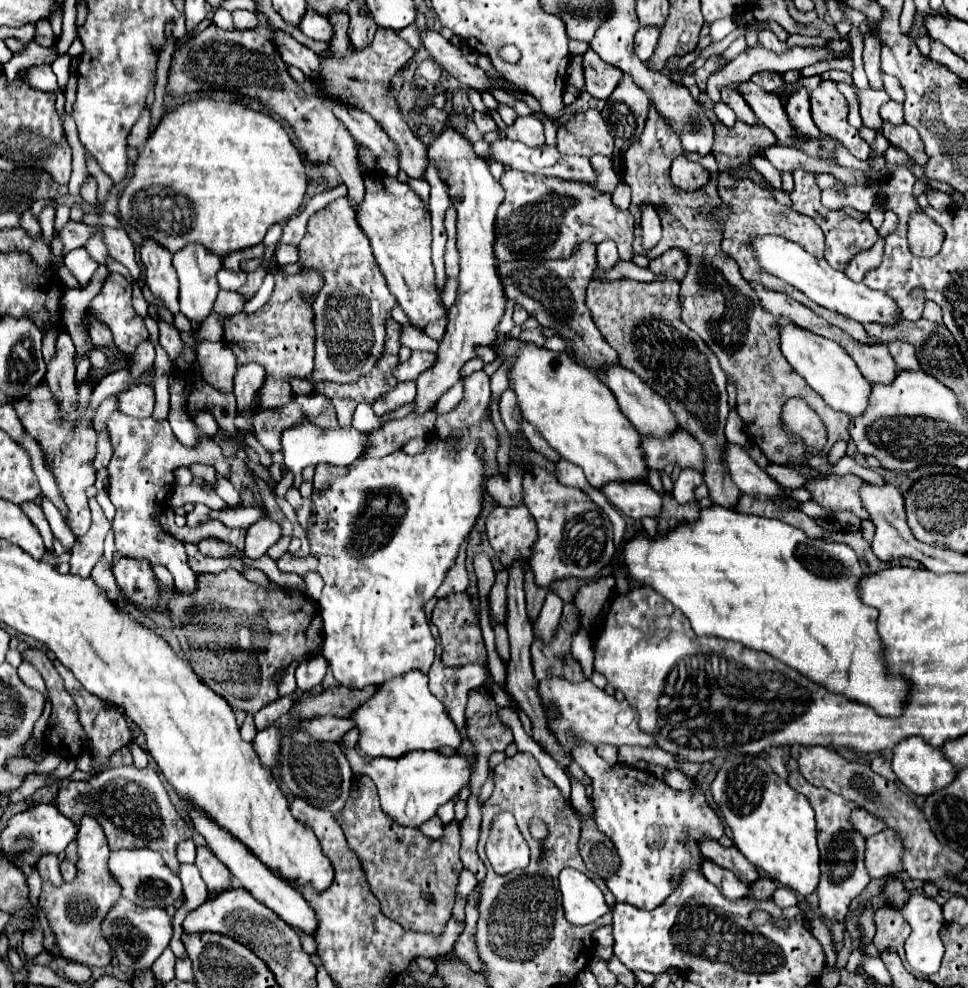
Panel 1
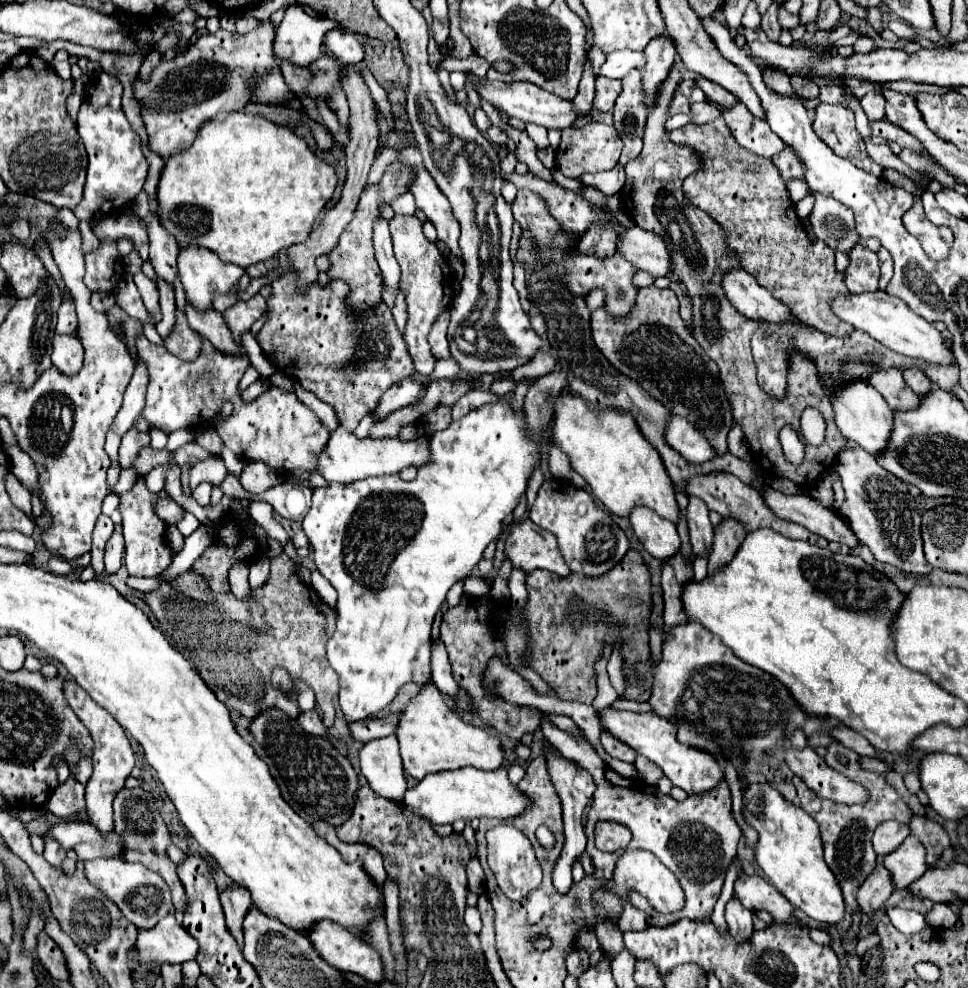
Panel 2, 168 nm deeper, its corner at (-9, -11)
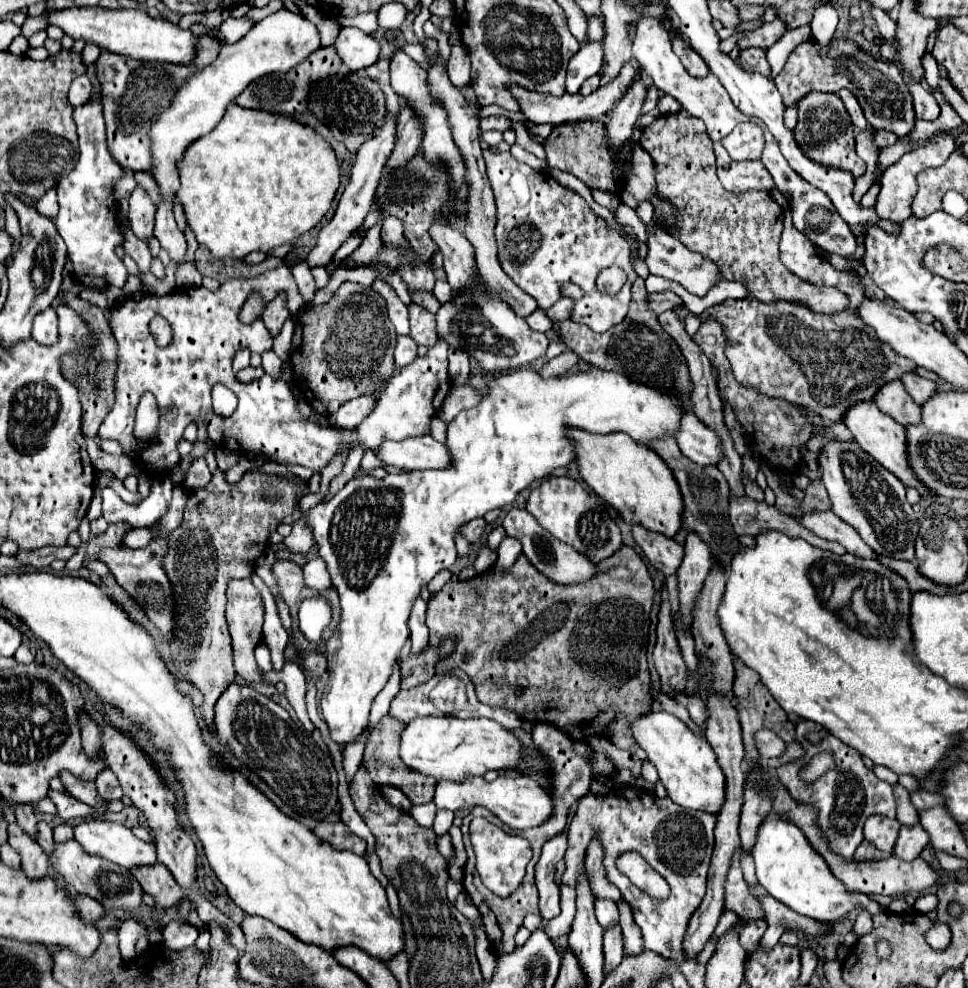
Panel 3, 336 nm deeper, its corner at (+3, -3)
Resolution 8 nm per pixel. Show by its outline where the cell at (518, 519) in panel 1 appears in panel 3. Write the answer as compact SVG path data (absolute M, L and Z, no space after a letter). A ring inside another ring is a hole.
M526 509L508 511L502 525L506 529L506 535L512 535L522 543L522 553L546 579L552 579L554 583L560 585L568 585L568 583L582 583L590 577L596 577L596 563L586 559L586 555L576 553L574 547L560 543L550 531L544 531L544 527L540 527L540 523Z

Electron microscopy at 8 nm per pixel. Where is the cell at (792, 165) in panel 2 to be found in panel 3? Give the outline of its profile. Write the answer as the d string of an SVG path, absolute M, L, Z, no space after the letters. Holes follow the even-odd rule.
M714 143L716 169L722 187L730 193L744 193L750 189L770 191L774 181L760 161L732 161L722 143Z

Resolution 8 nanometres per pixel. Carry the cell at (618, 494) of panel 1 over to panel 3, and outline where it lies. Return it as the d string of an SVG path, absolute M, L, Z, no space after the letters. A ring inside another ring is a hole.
M634 525L632 533L634 533L636 543L642 547L646 559L650 561L650 565L654 569L664 573L664 577L676 575L676 571L680 567L680 559L684 559L682 545L678 545L670 537L664 537L660 533L652 533L652 531L644 529L642 525Z

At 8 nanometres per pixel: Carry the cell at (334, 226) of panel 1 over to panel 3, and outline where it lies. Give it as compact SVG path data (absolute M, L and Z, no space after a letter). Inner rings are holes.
M404 103L398 113L398 143L386 163L386 169L394 169L408 163L420 149L420 135L424 135L424 127L416 123L416 115L412 115L412 107Z

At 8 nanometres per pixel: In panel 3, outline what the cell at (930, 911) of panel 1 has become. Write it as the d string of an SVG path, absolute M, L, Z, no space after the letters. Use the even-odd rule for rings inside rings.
M766 819L758 831L758 841L754 845L752 857L756 861L756 877L768 895L800 915L822 923L834 923L858 907L868 909L872 915L884 911L884 907L872 901L868 895L846 891L846 887L840 885L832 875L824 857L812 849L804 833L790 821Z

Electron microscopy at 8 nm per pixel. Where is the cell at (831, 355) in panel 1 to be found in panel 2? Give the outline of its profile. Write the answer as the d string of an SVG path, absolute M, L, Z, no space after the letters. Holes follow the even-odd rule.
M866 379L844 383L844 387L836 387L836 391L832 391L828 397L834 407L836 425L846 439L858 443L872 455L880 453L886 447L892 429L892 409L888 407L888 403L884 403L884 397Z

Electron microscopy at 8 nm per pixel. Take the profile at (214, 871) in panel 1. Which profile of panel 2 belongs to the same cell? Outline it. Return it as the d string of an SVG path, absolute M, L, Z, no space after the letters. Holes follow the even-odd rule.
M236 883L232 887L226 887L224 891L220 891L220 901L226 913L226 927L232 933L232 937L238 941L238 945L242 945L242 919L246 915L246 911L252 905L252 899L248 895L248 891L244 891L244 887L236 887Z

